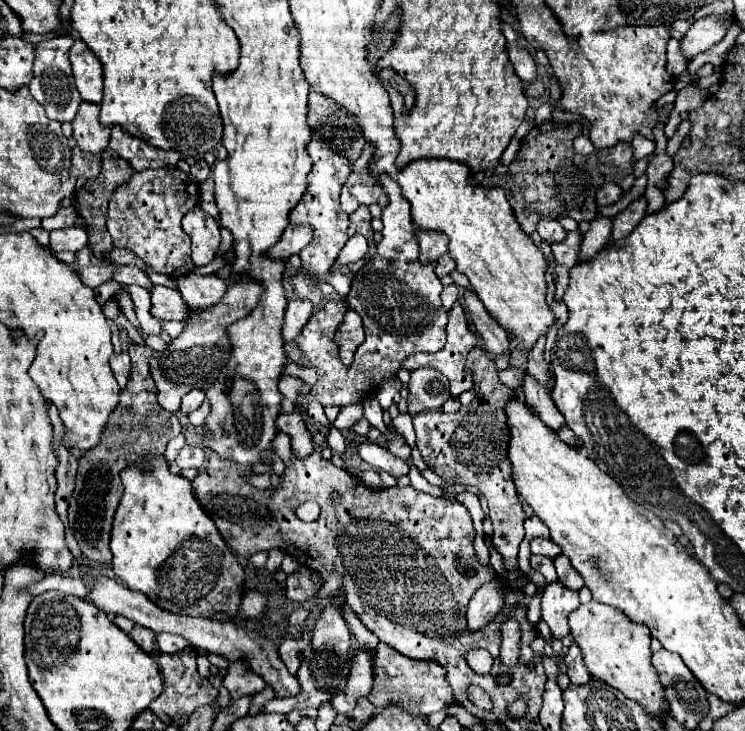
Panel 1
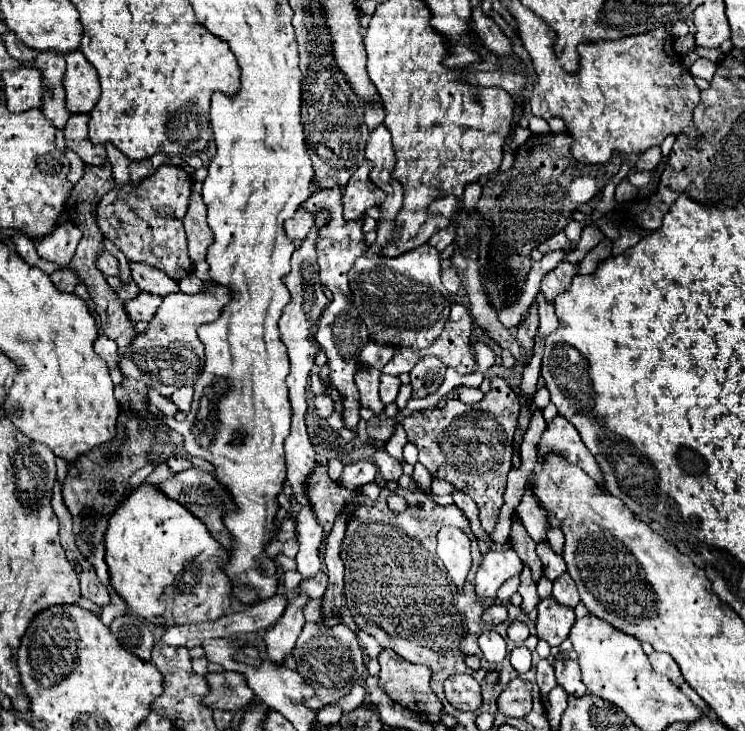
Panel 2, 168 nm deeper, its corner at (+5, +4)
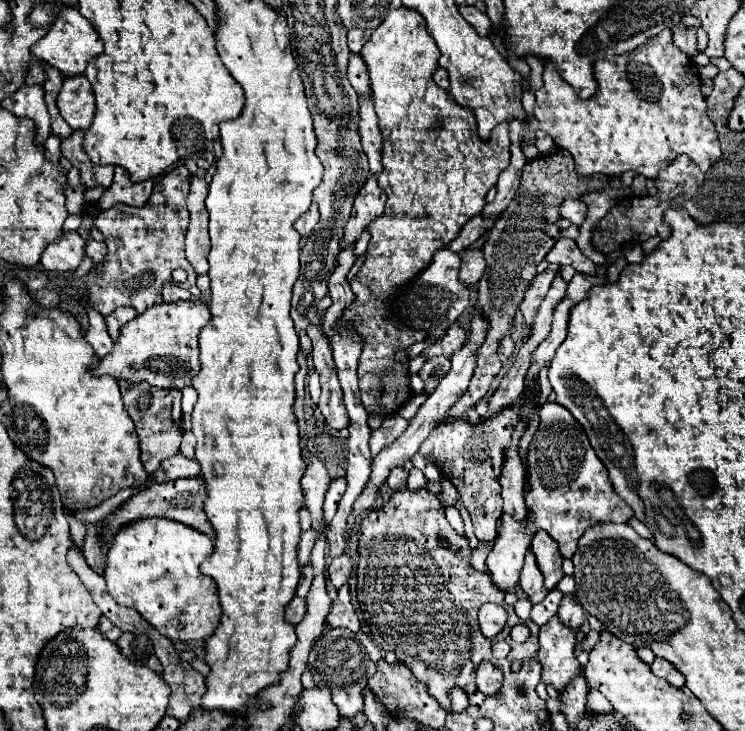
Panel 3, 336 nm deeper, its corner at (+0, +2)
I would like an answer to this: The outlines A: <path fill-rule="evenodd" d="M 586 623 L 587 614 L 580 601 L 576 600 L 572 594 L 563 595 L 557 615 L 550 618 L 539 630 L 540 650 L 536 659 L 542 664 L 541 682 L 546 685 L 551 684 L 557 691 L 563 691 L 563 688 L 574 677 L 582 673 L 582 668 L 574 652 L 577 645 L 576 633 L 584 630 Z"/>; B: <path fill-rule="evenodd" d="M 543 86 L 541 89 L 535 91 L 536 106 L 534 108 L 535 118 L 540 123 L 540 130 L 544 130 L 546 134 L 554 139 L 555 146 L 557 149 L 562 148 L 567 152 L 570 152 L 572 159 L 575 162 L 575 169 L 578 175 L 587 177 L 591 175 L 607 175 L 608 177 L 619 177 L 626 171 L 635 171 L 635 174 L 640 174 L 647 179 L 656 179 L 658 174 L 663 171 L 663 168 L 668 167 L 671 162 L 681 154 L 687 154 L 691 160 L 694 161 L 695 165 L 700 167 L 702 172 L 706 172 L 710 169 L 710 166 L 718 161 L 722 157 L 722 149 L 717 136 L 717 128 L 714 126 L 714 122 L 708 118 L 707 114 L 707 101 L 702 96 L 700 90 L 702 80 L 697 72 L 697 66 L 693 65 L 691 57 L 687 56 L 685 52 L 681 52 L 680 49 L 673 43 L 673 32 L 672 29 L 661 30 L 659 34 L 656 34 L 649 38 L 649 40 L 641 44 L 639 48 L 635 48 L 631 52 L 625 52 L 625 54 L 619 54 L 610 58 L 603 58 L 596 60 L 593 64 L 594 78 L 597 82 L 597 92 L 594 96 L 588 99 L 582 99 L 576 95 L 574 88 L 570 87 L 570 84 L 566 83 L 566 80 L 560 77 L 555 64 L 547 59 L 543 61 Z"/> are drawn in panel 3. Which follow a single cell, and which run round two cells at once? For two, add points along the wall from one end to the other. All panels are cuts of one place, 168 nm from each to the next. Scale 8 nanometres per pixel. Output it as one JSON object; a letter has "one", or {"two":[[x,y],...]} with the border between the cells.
{"A":{"two":[[557,614],[557,617],[562,622],[577,630]]},"B":"one"}

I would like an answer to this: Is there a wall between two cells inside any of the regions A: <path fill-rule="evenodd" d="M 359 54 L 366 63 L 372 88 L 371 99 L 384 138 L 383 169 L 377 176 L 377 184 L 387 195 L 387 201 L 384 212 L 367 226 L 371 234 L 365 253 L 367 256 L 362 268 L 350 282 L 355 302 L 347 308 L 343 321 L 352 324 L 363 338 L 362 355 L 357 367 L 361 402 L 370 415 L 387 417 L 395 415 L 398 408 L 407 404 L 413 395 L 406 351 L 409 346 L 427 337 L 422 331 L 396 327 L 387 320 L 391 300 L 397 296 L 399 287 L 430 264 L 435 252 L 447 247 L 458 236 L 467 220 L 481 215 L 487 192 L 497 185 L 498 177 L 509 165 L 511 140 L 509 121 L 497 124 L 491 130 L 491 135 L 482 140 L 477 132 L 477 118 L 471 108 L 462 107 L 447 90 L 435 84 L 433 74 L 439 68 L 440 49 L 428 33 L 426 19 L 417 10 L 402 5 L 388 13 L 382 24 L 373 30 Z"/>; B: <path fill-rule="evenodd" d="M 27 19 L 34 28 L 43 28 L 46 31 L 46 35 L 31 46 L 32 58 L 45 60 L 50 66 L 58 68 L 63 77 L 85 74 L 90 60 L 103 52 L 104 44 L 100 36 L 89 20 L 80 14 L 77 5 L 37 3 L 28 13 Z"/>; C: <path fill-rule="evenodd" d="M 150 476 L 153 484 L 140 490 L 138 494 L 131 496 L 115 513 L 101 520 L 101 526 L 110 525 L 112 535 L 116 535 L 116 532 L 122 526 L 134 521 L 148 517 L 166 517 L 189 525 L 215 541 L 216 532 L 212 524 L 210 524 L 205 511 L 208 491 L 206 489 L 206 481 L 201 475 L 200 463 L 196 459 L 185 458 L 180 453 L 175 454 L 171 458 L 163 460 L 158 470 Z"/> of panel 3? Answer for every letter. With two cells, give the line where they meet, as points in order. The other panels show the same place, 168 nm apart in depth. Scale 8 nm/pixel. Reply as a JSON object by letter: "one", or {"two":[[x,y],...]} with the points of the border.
{"A":"one","B":"one","C":{"two":[[200,475],[176,479],[153,483]]}}

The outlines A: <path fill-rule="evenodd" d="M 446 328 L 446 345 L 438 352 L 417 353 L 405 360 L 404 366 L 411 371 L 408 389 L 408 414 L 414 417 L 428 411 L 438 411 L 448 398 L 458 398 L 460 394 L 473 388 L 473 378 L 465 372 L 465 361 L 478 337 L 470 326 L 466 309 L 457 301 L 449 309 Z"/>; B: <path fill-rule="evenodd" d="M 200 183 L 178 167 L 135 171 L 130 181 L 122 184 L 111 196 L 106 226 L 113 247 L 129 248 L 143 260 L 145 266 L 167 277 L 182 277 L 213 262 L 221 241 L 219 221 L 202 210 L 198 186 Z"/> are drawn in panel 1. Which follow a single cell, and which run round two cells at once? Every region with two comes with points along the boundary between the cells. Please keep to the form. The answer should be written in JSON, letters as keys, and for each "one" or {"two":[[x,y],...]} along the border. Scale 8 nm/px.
{"A":{"two":[[410,370],[426,365],[433,367],[448,380],[449,393],[451,395]]},"B":{"two":[[198,205],[191,208],[180,221],[183,231],[190,238],[190,260],[195,268]]}}

